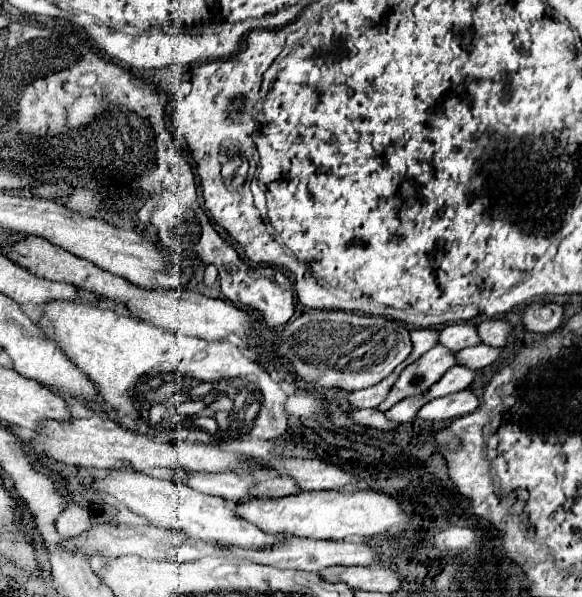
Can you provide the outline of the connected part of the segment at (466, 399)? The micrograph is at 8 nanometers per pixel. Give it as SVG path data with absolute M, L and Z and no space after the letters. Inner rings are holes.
M466 388L442 398L436 398L432 402L428 402L426 406L420 408L418 418L424 420L448 420L448 418L460 418L464 414L474 412L480 406L478 396L474 394L474 390Z

